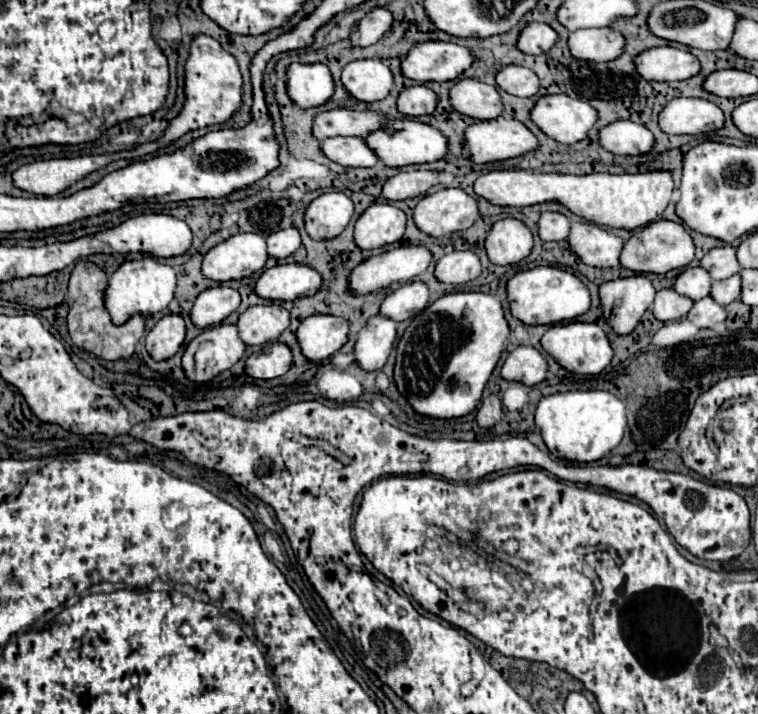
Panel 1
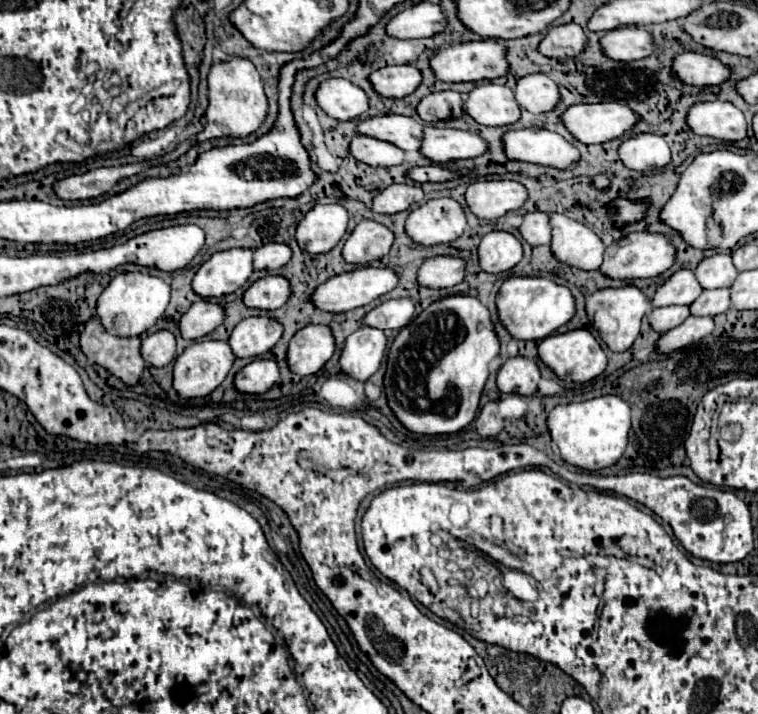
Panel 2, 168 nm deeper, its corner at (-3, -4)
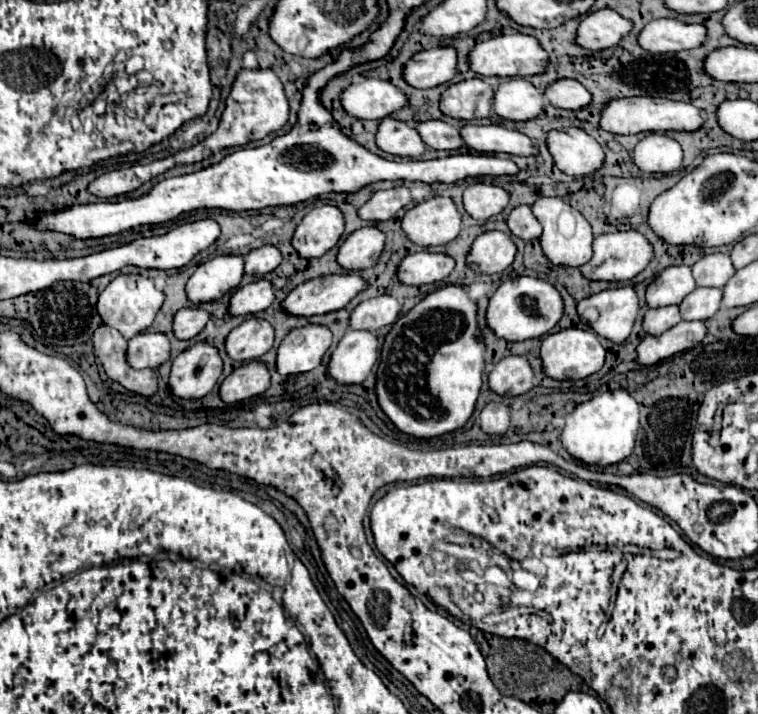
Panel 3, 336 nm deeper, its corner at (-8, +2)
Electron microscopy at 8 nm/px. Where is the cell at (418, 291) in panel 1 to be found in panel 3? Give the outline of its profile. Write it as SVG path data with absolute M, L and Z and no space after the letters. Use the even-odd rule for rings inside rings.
M376 296L360 302L350 314L352 330L376 332L382 326L394 324L400 314L400 302L392 296Z

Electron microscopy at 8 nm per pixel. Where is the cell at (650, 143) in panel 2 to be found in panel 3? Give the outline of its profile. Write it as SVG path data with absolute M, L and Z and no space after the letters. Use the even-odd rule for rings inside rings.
M652 132L642 138L632 156L636 166L646 174L668 174L682 164L680 144L662 132Z

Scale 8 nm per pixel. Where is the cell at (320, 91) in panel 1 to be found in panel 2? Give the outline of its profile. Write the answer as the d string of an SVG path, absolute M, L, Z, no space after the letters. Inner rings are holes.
M327 78L315 90L317 106L335 120L351 120L367 110L367 94L345 78Z

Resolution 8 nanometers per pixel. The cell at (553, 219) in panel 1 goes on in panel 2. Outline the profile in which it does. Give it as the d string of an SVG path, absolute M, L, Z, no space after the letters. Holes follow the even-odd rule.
M533 212L525 216L525 222L521 224L521 236L531 244L531 246L539 246L539 244L549 244L551 242L551 218L545 212Z

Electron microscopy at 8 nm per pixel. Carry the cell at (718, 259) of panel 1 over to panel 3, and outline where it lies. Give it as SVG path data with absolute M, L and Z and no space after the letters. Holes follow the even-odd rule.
M708 254L692 266L692 276L698 286L722 288L734 274L734 266L730 262L730 254Z

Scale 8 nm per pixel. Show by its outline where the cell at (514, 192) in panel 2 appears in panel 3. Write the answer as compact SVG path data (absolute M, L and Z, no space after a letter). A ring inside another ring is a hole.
M476 182L464 190L464 210L476 220L488 220L506 208L508 198L510 194L506 190Z

